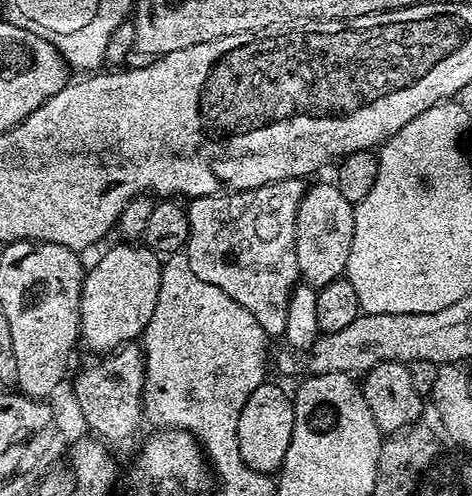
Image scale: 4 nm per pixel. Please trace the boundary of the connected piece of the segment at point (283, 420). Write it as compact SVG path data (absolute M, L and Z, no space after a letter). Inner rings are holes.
M264 383L258 385L245 399L245 407L241 407L241 419L237 419L237 447L241 447L241 459L258 473L274 474L283 466L285 451L289 451L289 439L293 439L293 423L295 422L295 402L290 392L286 393L279 385Z

